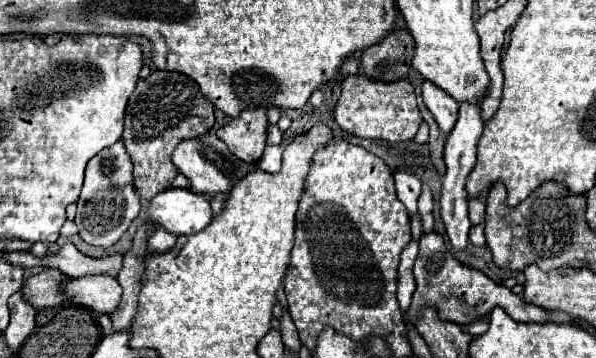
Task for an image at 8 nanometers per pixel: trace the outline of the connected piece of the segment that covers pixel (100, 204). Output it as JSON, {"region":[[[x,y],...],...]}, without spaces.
{"region":[[[119,139],[115,145],[103,149],[97,153],[85,169],[85,185],[81,191],[81,197],[77,201],[77,217],[75,225],[79,227],[79,235],[89,245],[109,247],[121,239],[121,235],[127,231],[131,221],[139,215],[141,201],[133,187],[131,177],[131,159],[127,157],[125,145]]]}

